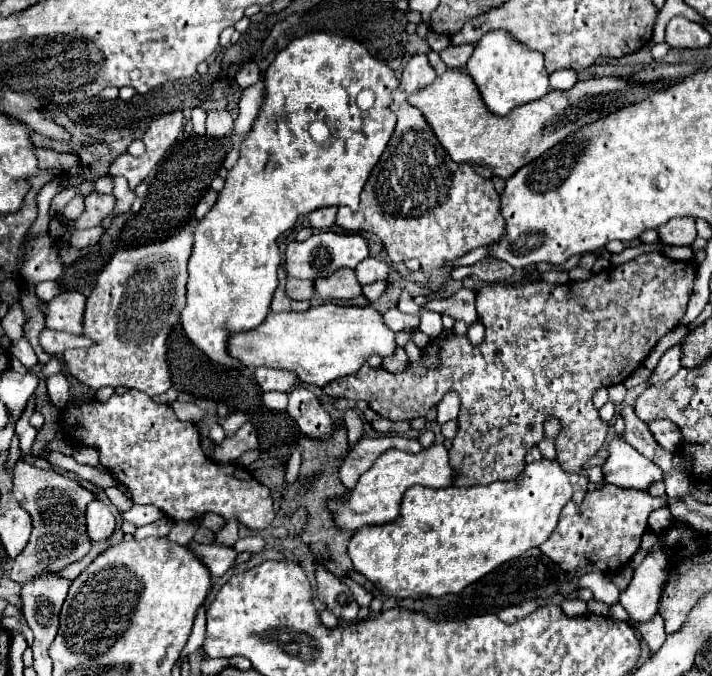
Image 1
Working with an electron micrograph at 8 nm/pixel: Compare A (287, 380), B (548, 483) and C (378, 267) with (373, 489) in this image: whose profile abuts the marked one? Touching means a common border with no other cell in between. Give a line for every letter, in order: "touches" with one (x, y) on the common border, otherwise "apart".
A: apart
B: touches (401, 500)
C: apart

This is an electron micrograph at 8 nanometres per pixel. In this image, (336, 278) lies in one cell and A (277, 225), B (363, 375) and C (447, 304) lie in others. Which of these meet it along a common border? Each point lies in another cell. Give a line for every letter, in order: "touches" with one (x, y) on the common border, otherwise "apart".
A: apart
B: apart
C: apart

